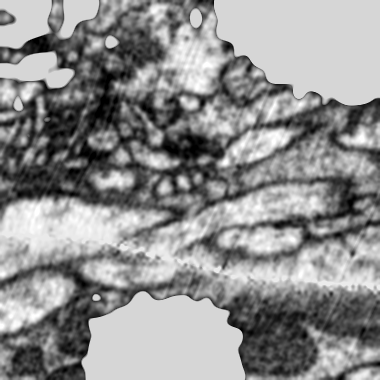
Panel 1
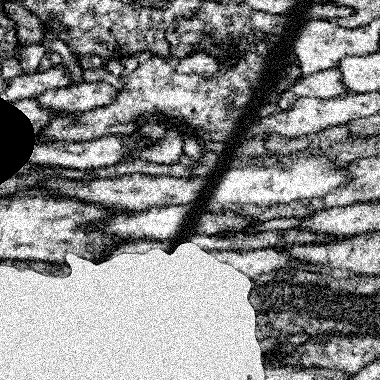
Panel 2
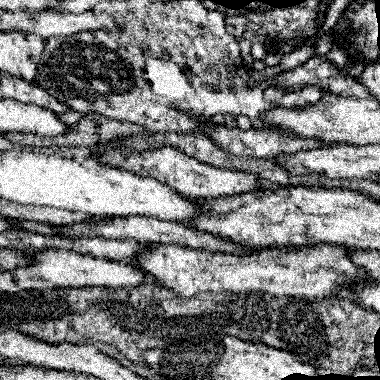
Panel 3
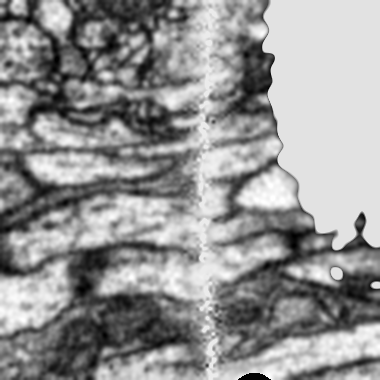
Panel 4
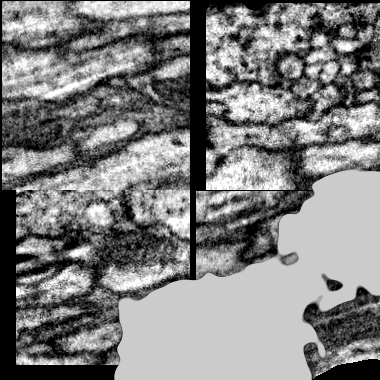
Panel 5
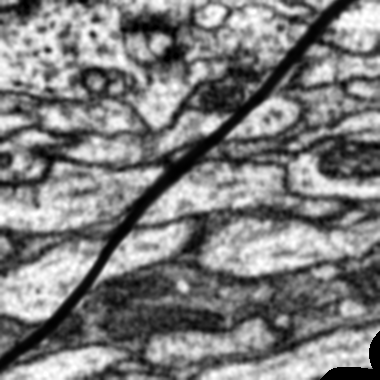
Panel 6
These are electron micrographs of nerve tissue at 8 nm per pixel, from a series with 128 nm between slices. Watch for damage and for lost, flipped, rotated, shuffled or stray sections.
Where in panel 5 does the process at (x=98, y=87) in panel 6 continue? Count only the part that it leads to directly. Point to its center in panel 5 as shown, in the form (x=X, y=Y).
(x=290, y=67)

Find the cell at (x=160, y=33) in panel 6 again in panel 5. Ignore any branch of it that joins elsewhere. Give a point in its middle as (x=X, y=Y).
(x=344, y=47)

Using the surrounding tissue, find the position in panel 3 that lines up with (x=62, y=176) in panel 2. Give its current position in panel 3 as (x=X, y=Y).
(x=328, y=169)

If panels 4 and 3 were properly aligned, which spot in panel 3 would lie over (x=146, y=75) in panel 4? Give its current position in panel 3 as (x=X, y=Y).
(x=233, y=69)

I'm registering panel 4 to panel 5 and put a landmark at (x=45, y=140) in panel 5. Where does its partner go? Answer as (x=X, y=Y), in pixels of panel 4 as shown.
(x=227, y=325)

